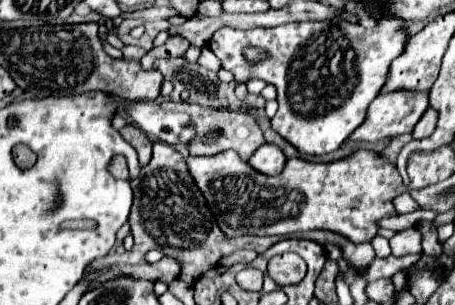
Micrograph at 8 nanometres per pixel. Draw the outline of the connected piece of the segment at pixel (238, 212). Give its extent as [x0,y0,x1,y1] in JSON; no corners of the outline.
[188,150,404,244]

